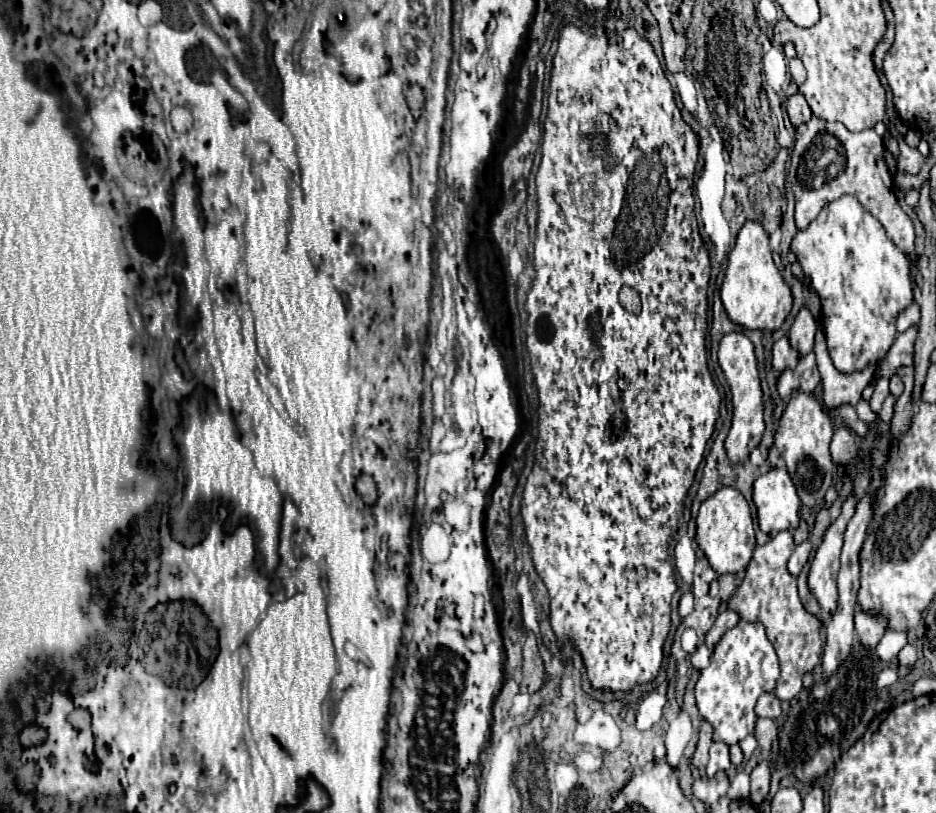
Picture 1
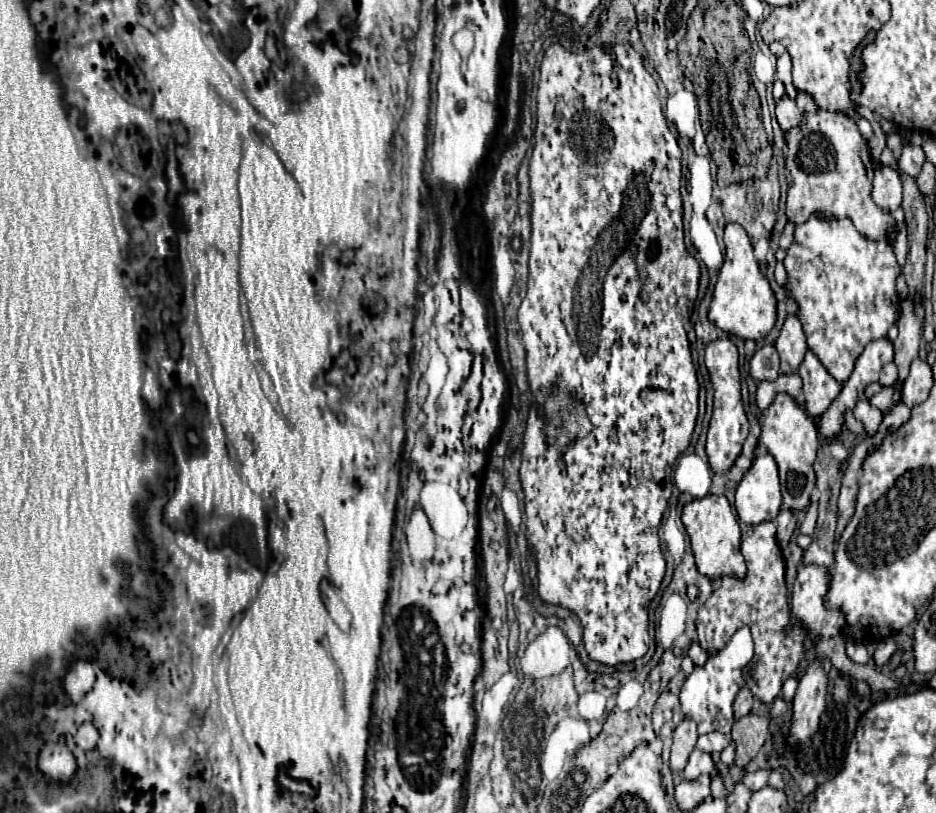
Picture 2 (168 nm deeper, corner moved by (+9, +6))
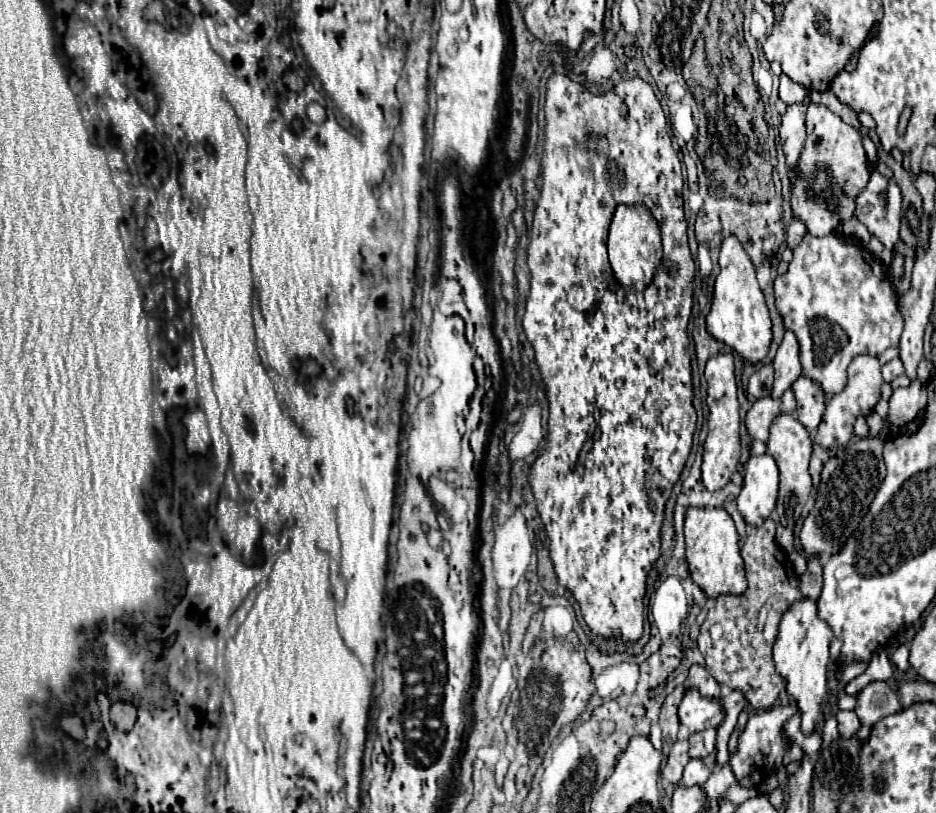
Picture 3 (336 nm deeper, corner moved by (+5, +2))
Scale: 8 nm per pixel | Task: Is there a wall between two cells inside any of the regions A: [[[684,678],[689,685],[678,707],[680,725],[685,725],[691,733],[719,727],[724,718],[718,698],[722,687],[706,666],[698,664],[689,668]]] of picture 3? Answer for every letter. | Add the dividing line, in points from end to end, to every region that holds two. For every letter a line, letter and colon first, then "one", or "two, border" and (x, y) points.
A: two, border (686, 690), (696, 690), (704, 698), (717, 698)

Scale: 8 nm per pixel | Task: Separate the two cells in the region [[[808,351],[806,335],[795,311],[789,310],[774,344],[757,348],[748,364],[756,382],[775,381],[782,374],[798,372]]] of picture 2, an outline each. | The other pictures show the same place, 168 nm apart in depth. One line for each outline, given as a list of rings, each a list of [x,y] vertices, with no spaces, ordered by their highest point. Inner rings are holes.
[[[789,310],[774,345],[780,357],[781,374],[798,372],[808,345],[801,320],[795,311]]]
[[[774,344],[757,348],[748,364],[750,378],[756,382],[775,381],[781,374],[780,357]]]

